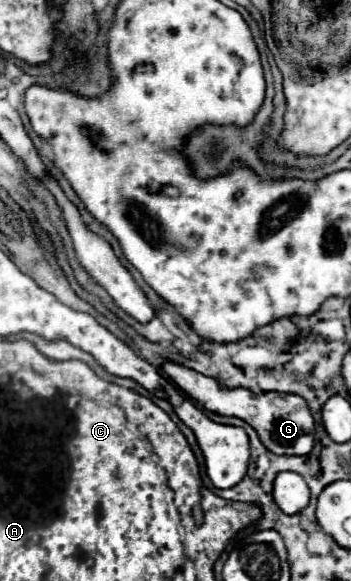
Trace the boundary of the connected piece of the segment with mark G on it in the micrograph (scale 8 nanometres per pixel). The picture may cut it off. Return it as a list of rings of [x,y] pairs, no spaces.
[[[164,362],[162,370],[186,392],[190,394],[202,408],[222,414],[222,416],[236,416],[248,422],[260,442],[274,454],[310,454],[314,446],[314,418],[310,408],[306,406],[304,398],[296,394],[276,394],[276,392],[258,392],[254,394],[248,388],[226,388],[216,378],[204,376],[196,370],[190,370],[176,362]]]

